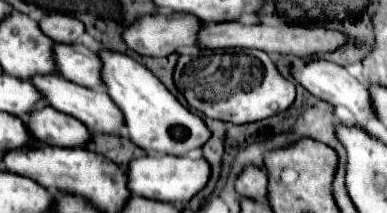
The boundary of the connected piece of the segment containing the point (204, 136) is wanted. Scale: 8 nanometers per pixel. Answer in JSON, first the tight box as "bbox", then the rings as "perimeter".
{"bbox":[99,52,211,156],"perimeter":[[[99,52],[103,58],[103,84],[107,94],[125,114],[125,134],[145,150],[157,150],[159,154],[185,156],[191,150],[201,150],[209,138],[211,130],[205,126],[203,118],[185,108],[155,76],[151,70],[135,62],[133,58],[117,52]]]}

